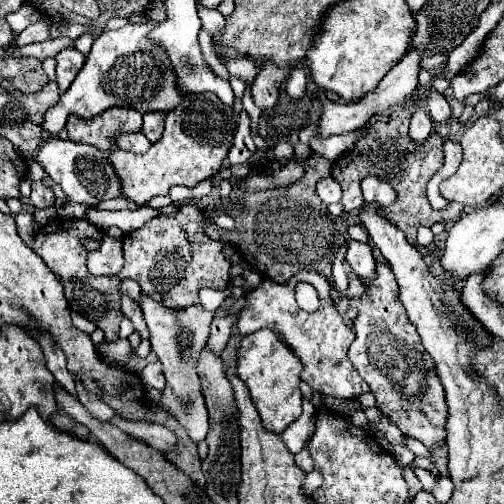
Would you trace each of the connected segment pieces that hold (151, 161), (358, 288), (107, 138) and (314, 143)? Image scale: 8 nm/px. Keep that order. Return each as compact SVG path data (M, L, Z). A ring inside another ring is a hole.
M213 92L185 96L175 110L165 114L165 132L161 140L151 144L149 152L133 154L121 148L109 152L109 160L123 182L123 196L143 206L153 196L167 194L171 186L195 186L215 176L231 148L237 130L235 116L235 110L223 104Z
M343 262L345 268L347 268L347 276L349 276L349 294L351 298L359 298L359 296L365 296L367 294L367 288L363 288L363 282L359 280L359 276L353 274L351 266L347 262Z
M115 106L91 120L69 116L65 128L69 132L69 138L75 142L95 144L97 148L111 150L115 146L115 138L119 136L119 132L139 132L141 124L143 114L139 110Z
M355 130L355 132L347 132L347 134L341 134L341 136L329 136L329 138L311 138L309 146L315 154L319 156L325 156L329 160L337 160L343 152L351 150L355 140L363 136L361 130Z

